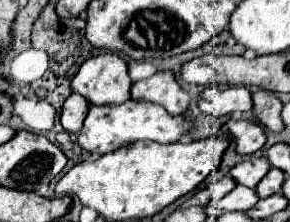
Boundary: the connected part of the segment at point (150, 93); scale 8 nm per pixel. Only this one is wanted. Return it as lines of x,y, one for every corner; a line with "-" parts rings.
159,71
149,79
133,83
131,97
135,101
157,103
171,115
181,115
189,107
189,93
175,81
173,71

